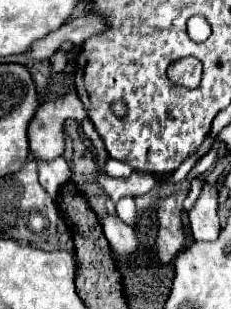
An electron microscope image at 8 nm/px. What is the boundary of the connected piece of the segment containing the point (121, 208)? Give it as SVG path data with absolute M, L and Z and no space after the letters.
M123 197L117 205L117 215L125 221L125 223L129 223L129 225L133 225L133 221L135 221L135 197Z

